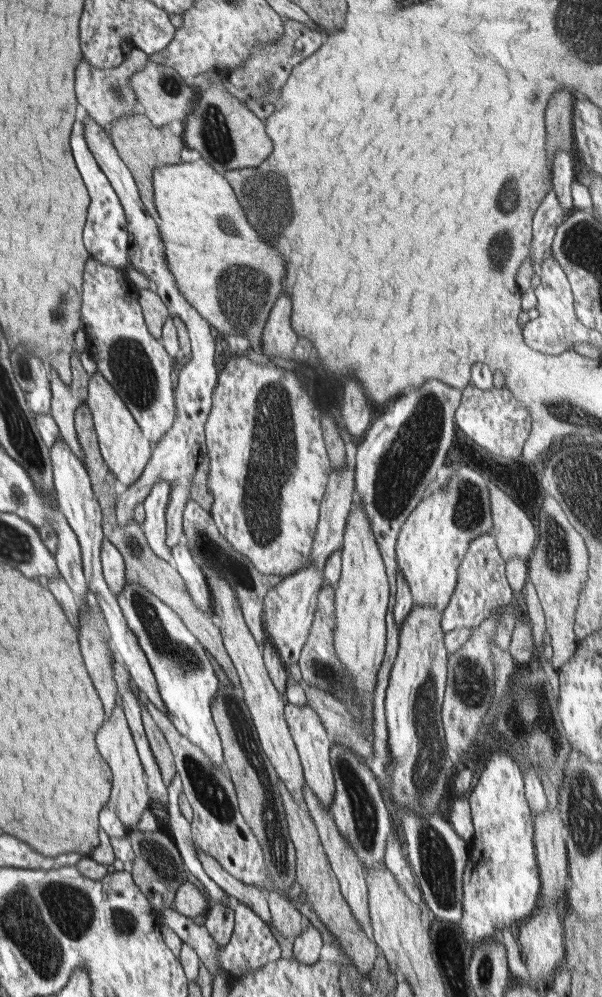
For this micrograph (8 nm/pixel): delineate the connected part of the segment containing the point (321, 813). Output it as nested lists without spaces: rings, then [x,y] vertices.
[[[306,782],[302,784],[302,787],[304,787],[306,809],[310,813],[310,816],[312,816],[313,822],[316,825],[321,844],[323,845],[326,856],[328,856],[333,874],[338,880],[341,894],[344,900],[348,902],[350,910],[352,910],[352,914],[354,914],[354,918],[356,918],[356,922],[364,928],[364,932],[366,932],[367,936],[370,939],[373,939],[372,921],[370,920],[370,909],[368,909],[368,884],[365,878],[366,872],[361,866],[360,860],[358,860],[358,856],[353,854],[349,845],[338,833],[337,826],[330,811],[326,811],[325,808],[319,804],[318,798],[314,796],[314,792],[310,790],[310,786],[308,786]]]

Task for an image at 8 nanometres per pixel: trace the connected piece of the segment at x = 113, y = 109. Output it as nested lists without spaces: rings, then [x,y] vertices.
[[[134,47],[134,50],[131,50],[128,56],[128,60],[113,69],[96,68],[92,63],[88,63],[84,56],[80,59],[80,63],[76,65],[75,94],[77,102],[106,132],[109,132],[109,125],[114,119],[118,119],[126,113],[132,113],[137,109],[140,111],[141,105],[136,94],[134,94],[134,90],[132,90],[132,86],[130,86],[130,77],[132,77],[134,71],[144,70],[146,61],[148,61],[148,55],[144,54],[144,51],[142,52],[140,48]]]

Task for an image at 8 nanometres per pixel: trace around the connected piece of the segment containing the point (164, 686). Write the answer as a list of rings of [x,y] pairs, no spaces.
[[[124,584],[124,590],[116,595],[117,602],[122,609],[122,614],[126,619],[128,627],[136,635],[140,648],[144,651],[152,672],[154,673],[164,708],[168,710],[168,718],[174,725],[179,740],[184,740],[202,748],[202,752],[210,758],[214,766],[224,767],[224,755],[221,745],[221,738],[216,728],[212,716],[212,702],[218,694],[220,680],[214,672],[214,666],[210,656],[202,643],[192,634],[189,628],[182,622],[182,619],[170,609],[164,602],[161,602],[157,596],[154,596],[149,590],[140,584]]]

